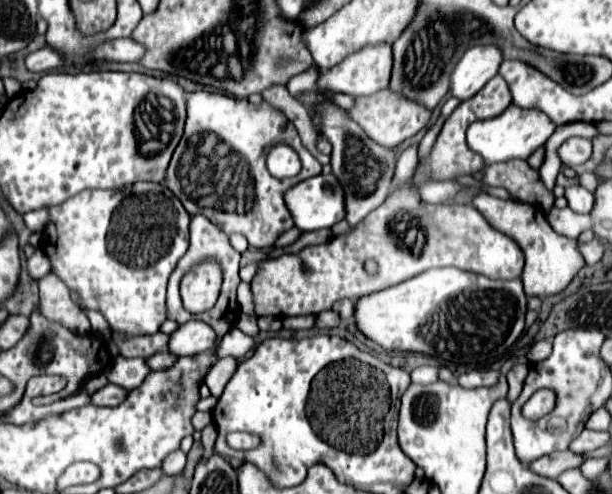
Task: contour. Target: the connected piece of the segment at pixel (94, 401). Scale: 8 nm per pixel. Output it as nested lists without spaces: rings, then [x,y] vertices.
[[[107,383],[105,387],[101,387],[99,391],[95,391],[91,395],[91,405],[109,405],[109,407],[113,407],[113,405],[121,403],[125,399],[125,395],[127,395],[125,389],[121,389],[119,385]]]

